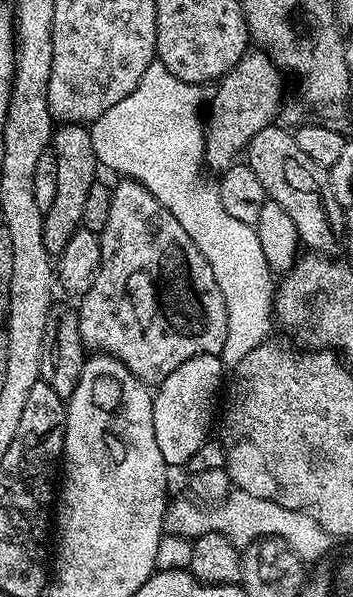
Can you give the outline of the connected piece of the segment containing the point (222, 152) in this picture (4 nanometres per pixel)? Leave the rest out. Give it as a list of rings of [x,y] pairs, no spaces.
[[[252,50],[245,54],[231,70],[221,76],[215,85],[216,93],[211,93],[210,103],[206,108],[206,131],[204,134],[204,163],[216,174],[226,171],[231,164],[241,159],[242,153],[247,149],[248,143],[258,134],[258,130],[269,127],[284,100],[284,80],[276,63],[270,57],[259,50]]]

